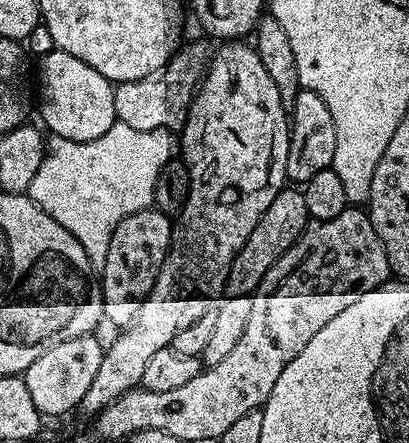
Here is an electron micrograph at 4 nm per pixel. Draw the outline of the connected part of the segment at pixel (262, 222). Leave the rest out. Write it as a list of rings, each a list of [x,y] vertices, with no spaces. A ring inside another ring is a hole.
[[[286,188],[279,191],[275,200],[271,200],[267,212],[263,212],[263,216],[259,216],[259,224],[255,224],[255,228],[251,228],[251,236],[247,236],[243,248],[239,248],[239,252],[227,272],[224,293],[228,296],[252,295],[263,280],[263,276],[267,276],[267,272],[271,272],[275,260],[279,260],[279,256],[283,256],[294,246],[297,237],[305,231],[305,227],[309,225],[310,221],[307,200],[300,189]]]

